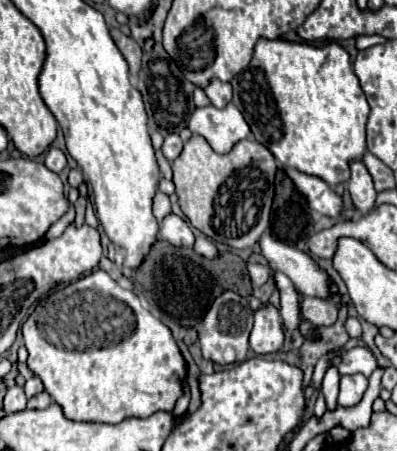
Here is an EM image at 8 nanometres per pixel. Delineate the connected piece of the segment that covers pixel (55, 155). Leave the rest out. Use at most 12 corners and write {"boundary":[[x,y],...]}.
{"boundary":[[50,146],[44,158],[46,168],[60,172],[66,166],[62,150]]}

